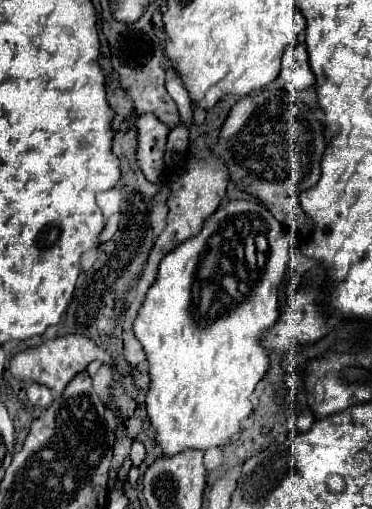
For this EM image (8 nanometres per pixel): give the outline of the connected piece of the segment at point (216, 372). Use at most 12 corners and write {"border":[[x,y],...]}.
{"border":[[225,202],[135,318],[161,456],[253,412],[289,248]]}

